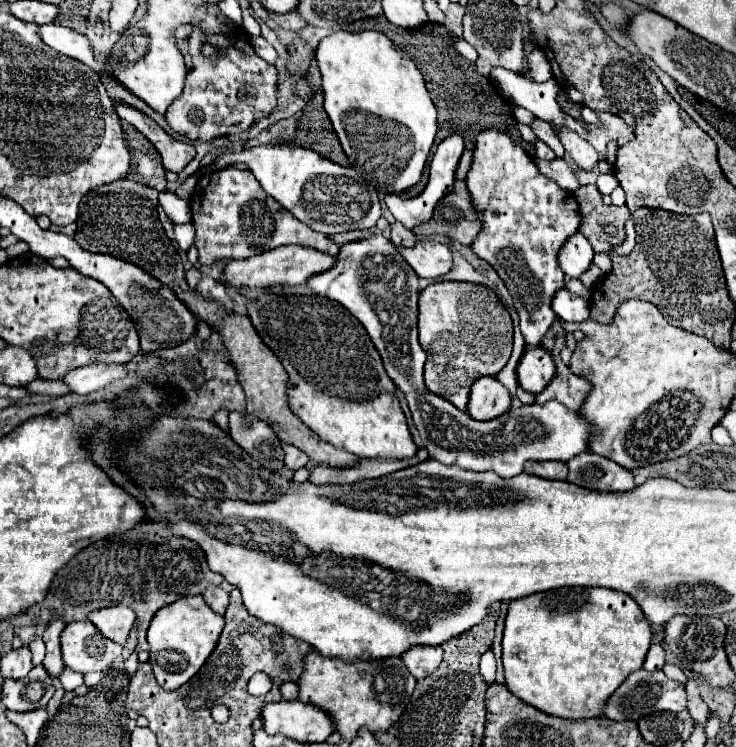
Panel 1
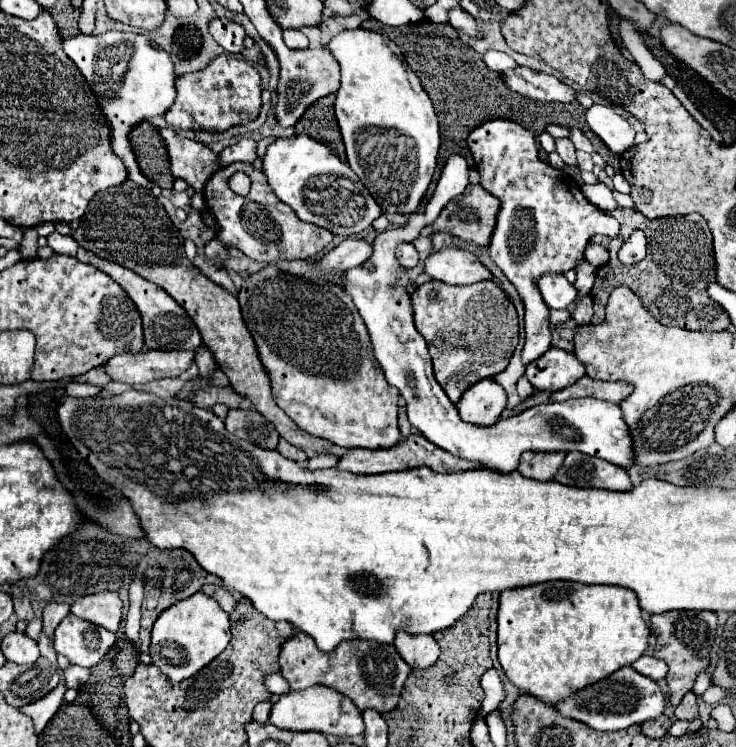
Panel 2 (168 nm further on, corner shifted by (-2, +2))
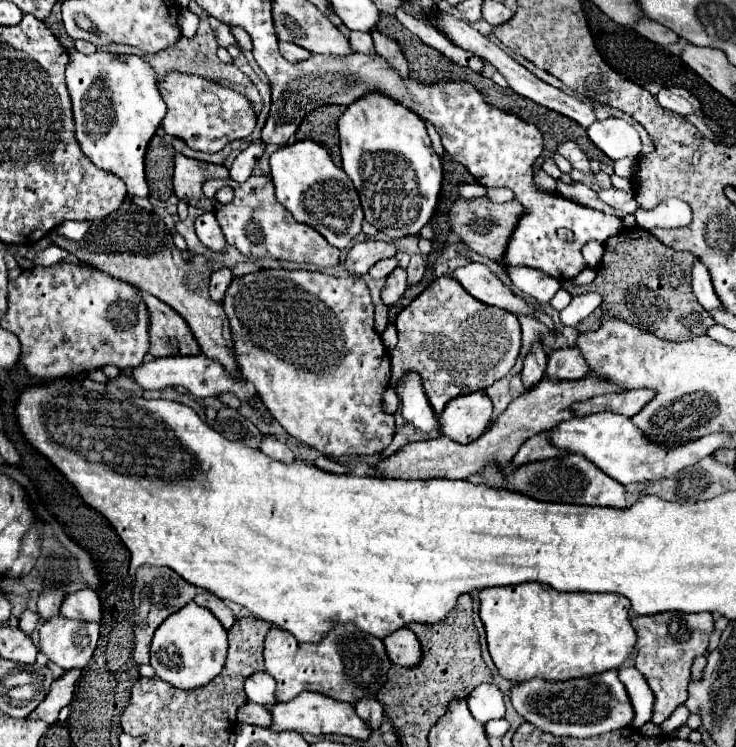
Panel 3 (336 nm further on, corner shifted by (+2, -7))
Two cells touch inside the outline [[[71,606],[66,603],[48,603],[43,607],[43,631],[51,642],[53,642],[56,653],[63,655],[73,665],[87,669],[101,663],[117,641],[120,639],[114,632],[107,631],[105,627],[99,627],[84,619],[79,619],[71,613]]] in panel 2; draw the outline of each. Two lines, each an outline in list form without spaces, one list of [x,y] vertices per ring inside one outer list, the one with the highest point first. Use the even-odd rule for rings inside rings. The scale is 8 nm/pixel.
[[[48,603],[43,607],[43,631],[51,642],[54,642],[54,632],[59,623],[71,613],[71,606],[66,603]]]
[[[73,613],[59,623],[53,638],[56,653],[66,657],[71,664],[87,669],[101,663],[120,640],[114,632],[79,619]]]

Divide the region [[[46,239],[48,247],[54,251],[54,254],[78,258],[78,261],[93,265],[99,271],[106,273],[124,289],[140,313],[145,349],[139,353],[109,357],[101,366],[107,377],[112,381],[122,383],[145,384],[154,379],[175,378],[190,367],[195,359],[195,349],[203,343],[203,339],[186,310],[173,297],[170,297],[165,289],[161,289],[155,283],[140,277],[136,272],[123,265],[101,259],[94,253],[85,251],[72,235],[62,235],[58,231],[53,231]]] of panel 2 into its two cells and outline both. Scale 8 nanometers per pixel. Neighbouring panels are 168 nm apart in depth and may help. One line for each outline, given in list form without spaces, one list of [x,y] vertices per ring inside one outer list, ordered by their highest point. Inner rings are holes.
[[[53,231],[46,239],[48,240],[48,247],[54,251],[54,254],[75,257],[78,258],[80,262],[93,265],[93,267],[97,267],[99,271],[106,273],[106,275],[124,289],[140,313],[141,323],[143,323],[145,349],[195,351],[195,349],[203,343],[202,336],[200,336],[200,331],[198,331],[196,324],[192,322],[186,310],[184,310],[173,297],[170,297],[165,289],[161,289],[155,283],[151,283],[151,281],[144,279],[144,277],[140,277],[136,272],[131,271],[123,265],[101,259],[101,257],[97,257],[94,253],[85,251],[72,235],[62,235],[62,233],[58,233],[58,231]]]
[[[147,350],[109,357],[101,368],[112,381],[145,384],[164,377],[175,378],[188,369],[195,351]]]

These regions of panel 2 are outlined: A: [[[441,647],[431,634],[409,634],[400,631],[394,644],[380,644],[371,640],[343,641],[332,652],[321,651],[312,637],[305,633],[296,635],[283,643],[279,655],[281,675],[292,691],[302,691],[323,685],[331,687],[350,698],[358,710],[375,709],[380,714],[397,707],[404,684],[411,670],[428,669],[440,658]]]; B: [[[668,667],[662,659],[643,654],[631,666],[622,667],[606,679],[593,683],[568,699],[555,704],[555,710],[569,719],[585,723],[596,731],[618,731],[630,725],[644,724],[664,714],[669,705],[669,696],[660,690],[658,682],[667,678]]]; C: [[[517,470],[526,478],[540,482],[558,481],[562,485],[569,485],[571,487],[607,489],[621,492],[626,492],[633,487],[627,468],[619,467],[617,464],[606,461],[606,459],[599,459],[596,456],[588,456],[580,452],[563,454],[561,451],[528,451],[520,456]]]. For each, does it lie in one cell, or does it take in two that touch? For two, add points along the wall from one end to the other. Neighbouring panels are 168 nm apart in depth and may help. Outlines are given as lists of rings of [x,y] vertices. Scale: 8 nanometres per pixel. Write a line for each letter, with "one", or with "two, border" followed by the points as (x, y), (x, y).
A: two, border (393, 644), (397, 653), (411, 669)
B: two, border (630, 666), (644, 674), (658, 681)
C: two, border (566, 454), (558, 467), (553, 480)

